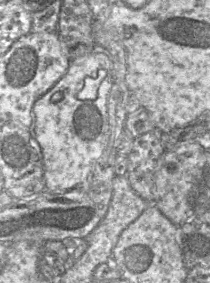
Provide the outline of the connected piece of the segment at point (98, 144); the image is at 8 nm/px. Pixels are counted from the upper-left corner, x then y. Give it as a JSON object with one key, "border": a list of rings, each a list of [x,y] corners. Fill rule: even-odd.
{"border":[[[97,47],[74,59],[66,74],[33,106],[32,131],[38,142],[46,189],[63,193],[82,184],[106,144],[108,100],[113,85],[113,65],[105,49]]]}

